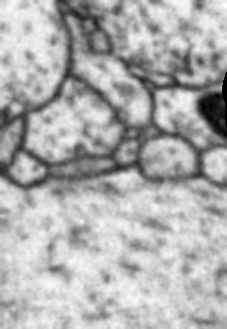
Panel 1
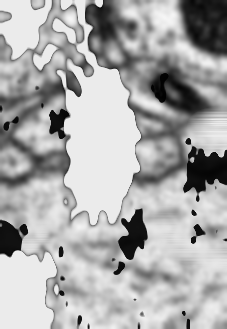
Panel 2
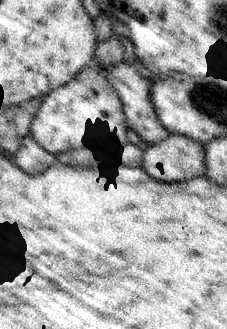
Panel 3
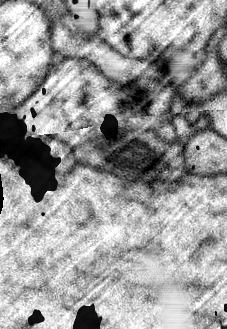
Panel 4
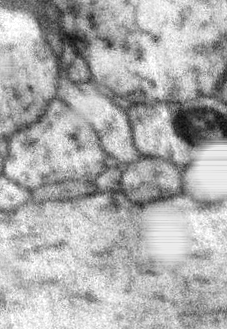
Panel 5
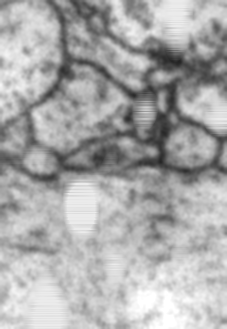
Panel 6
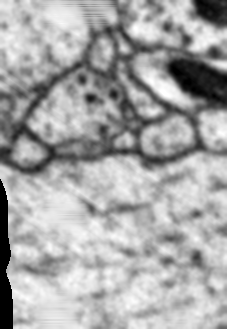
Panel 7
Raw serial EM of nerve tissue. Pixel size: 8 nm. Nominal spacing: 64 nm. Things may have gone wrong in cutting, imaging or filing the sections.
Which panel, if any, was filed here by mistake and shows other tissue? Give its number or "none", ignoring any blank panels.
none

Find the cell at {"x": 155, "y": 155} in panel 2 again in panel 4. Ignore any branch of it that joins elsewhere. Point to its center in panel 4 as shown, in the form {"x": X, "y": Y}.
{"x": 207, "y": 153}

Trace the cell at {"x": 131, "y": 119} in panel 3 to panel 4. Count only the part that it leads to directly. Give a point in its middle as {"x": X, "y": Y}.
{"x": 67, "y": 37}

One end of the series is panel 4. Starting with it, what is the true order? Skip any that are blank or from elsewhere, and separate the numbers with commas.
4, 6, 1, 5, 3, 7, 2

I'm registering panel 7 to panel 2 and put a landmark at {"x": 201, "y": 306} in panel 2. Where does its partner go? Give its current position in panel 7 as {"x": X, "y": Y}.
{"x": 220, "y": 284}

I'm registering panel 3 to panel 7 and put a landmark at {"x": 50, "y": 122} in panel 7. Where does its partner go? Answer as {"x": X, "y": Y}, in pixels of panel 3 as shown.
{"x": 52, "y": 125}

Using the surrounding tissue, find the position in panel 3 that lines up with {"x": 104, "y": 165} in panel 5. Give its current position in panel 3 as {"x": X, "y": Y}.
{"x": 129, "y": 140}

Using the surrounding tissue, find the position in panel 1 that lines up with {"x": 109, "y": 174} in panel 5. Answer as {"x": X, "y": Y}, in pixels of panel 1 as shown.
{"x": 123, "y": 147}

